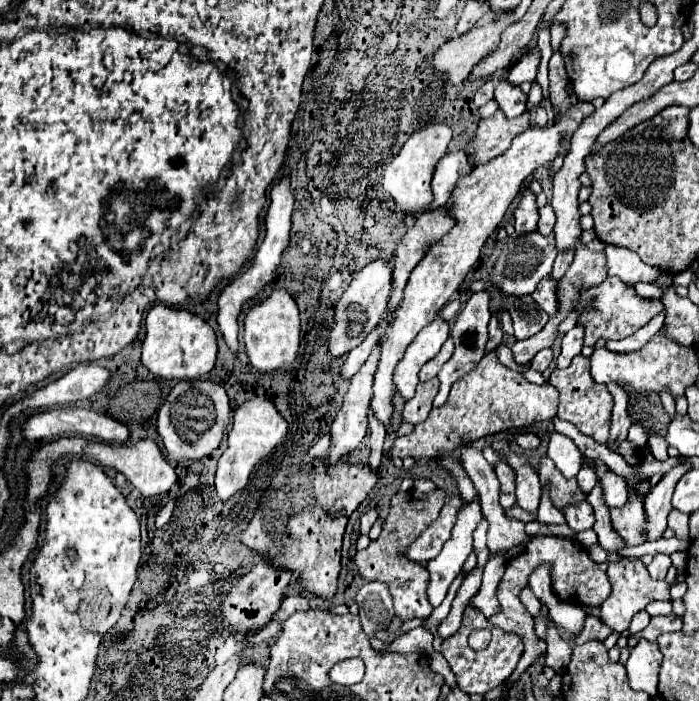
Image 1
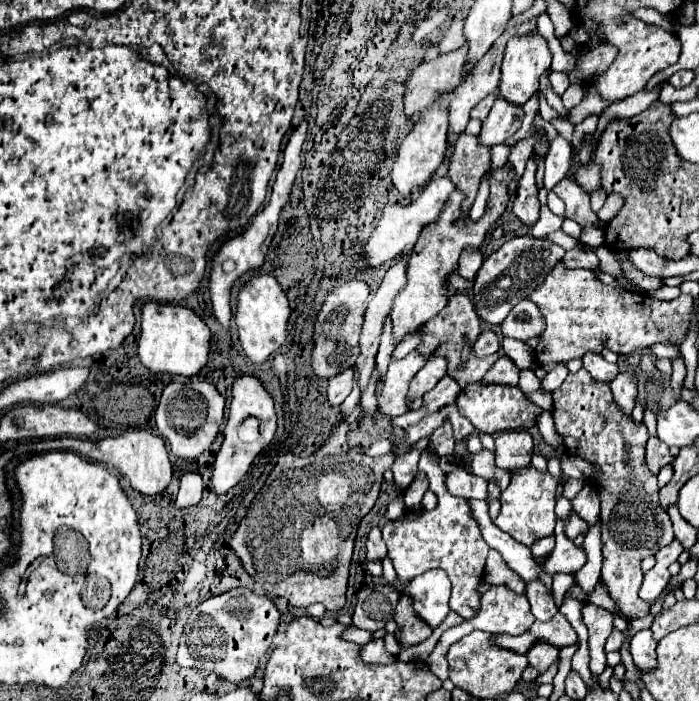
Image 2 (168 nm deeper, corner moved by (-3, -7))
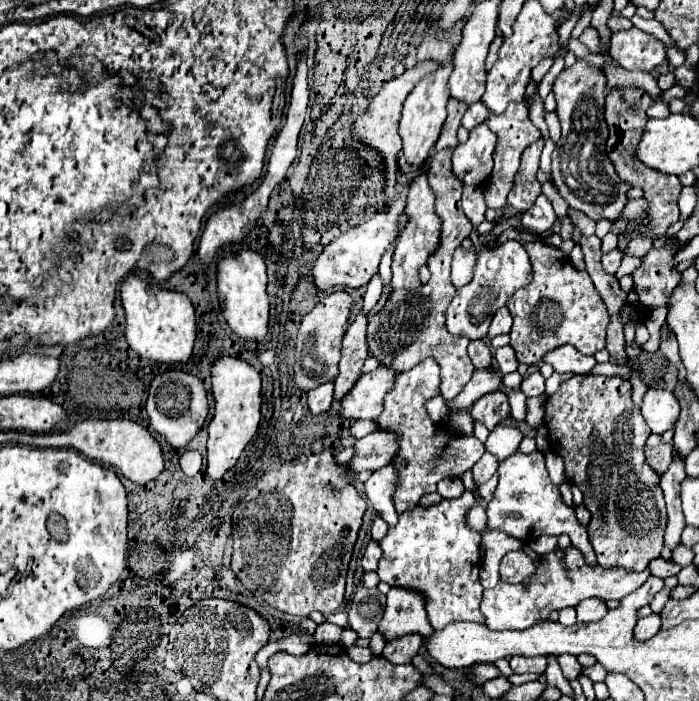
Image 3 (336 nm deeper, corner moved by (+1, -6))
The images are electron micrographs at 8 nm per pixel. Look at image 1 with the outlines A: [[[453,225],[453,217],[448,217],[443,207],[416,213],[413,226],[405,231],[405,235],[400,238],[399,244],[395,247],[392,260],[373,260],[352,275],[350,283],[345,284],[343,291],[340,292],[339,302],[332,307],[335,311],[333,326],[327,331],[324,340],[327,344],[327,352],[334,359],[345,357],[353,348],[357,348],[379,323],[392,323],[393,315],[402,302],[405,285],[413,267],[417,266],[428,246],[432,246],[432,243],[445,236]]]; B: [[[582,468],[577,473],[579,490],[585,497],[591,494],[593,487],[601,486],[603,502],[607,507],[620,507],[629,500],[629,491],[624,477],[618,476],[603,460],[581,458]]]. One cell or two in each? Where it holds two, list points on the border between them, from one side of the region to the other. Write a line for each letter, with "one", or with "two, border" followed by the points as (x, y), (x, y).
A: two, border (391, 260), (391, 292), (388, 295), (385, 311), (380, 316), (380, 322)
B: two, border (582, 467), (589, 464), (594, 469), (598, 484)

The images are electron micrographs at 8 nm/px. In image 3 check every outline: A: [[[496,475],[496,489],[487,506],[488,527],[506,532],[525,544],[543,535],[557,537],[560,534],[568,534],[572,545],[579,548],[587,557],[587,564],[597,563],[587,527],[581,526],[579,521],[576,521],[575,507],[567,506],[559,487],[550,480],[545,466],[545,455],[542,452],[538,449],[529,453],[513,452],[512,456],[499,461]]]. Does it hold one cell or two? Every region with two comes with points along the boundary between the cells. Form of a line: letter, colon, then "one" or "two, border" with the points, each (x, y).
A: one

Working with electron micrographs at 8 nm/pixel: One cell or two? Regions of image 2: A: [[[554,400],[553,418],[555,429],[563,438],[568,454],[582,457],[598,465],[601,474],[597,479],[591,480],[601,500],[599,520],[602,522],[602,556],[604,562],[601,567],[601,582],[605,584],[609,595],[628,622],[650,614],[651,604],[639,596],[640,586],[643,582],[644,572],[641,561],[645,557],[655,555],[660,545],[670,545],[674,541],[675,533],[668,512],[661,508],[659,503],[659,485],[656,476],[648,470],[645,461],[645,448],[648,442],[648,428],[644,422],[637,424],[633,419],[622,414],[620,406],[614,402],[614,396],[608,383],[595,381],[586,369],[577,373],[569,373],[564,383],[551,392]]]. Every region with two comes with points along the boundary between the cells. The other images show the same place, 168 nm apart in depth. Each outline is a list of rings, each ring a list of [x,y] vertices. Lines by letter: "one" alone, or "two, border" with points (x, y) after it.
A: one

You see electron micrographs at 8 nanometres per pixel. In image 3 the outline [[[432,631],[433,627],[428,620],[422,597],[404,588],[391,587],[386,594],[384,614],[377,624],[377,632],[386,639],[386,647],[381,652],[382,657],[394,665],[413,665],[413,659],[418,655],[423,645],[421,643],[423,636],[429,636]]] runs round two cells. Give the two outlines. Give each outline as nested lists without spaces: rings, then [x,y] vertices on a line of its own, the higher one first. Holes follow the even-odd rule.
[[[391,587],[386,594],[384,614],[377,624],[377,632],[384,636],[386,643],[392,643],[392,640],[400,639],[402,636],[407,635],[429,636],[429,633],[432,633],[432,631],[433,627],[428,620],[422,597],[404,588]]]
[[[407,635],[400,639],[392,640],[392,643],[386,643],[386,647],[381,652],[382,657],[394,665],[411,664],[413,659],[421,650],[423,636]]]

